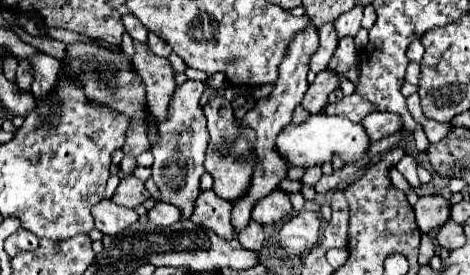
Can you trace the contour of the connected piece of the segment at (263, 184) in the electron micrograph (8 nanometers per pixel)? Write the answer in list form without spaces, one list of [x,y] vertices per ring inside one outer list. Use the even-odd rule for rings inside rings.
[[[309,25],[307,31],[301,31],[291,47],[289,47],[289,53],[287,57],[283,59],[283,63],[279,65],[279,79],[275,83],[275,89],[271,91],[269,97],[265,99],[259,99],[257,105],[253,109],[247,111],[247,115],[243,117],[243,123],[249,125],[253,131],[255,131],[255,143],[253,143],[253,149],[255,149],[255,157],[257,157],[257,167],[253,171],[253,177],[251,177],[251,187],[249,191],[239,197],[239,199],[233,199],[233,213],[231,213],[231,225],[235,227],[235,231],[241,231],[247,227],[247,223],[251,221],[251,209],[253,205],[257,203],[257,199],[269,195],[273,189],[277,189],[279,181],[287,177],[287,161],[283,159],[283,155],[279,155],[277,151],[277,135],[283,131],[283,127],[287,127],[291,123],[291,115],[295,111],[295,107],[303,101],[303,95],[309,87],[307,83],[307,59],[311,57],[311,51],[315,51],[315,43],[319,43],[319,37],[317,37],[317,29],[315,25]]]

